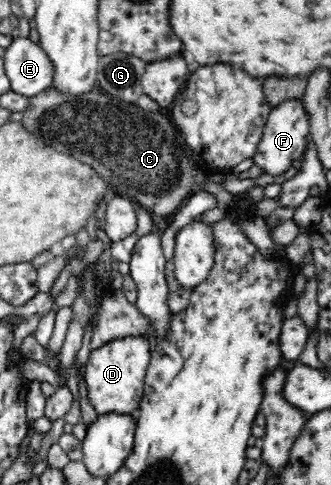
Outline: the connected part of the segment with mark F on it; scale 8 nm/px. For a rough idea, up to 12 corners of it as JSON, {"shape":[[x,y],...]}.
{"shape":[[302,101],[271,109],[252,160],[282,174],[307,150]]}

